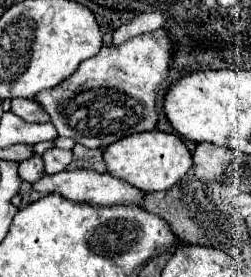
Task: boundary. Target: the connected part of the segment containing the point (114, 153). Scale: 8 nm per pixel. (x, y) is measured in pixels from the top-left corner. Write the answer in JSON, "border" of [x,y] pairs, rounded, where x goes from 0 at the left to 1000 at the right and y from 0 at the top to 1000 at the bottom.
{"border":[[[582,473],[510,487],[414,538],[414,581],[438,632],[494,646],[582,697],[677,682],[701,653],[733,639],[733,625],[765,610],[765,552],[733,523],[733,509],[709,487],[653,473]]]}

